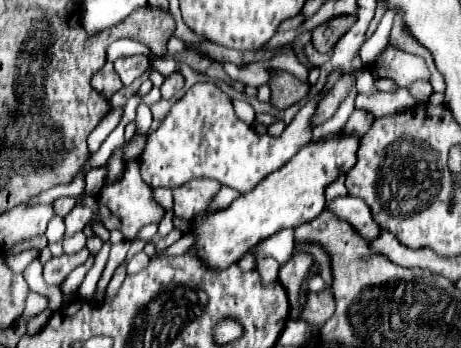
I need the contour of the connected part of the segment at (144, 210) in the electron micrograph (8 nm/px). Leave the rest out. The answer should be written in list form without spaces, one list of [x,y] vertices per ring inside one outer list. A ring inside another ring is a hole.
[[[131,158],[131,174],[123,174],[123,178],[111,186],[107,186],[99,194],[99,208],[101,208],[101,220],[107,226],[107,230],[121,230],[125,234],[125,240],[133,240],[135,234],[145,226],[159,222],[165,214],[165,210],[155,202],[153,188],[141,180],[139,172],[141,158]]]

